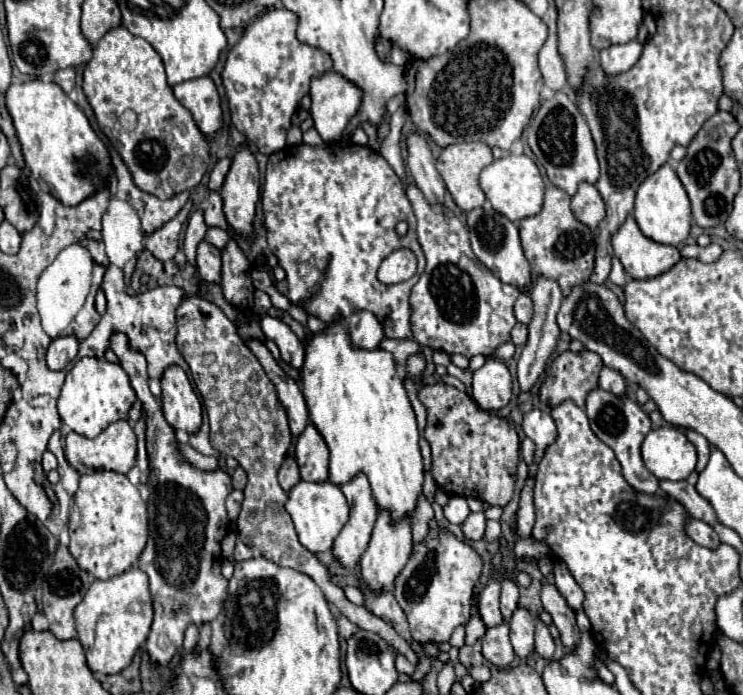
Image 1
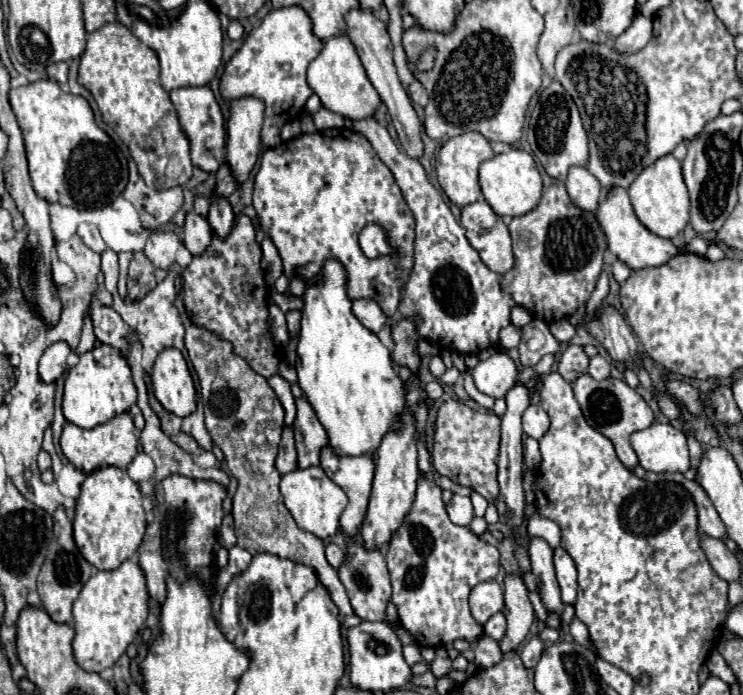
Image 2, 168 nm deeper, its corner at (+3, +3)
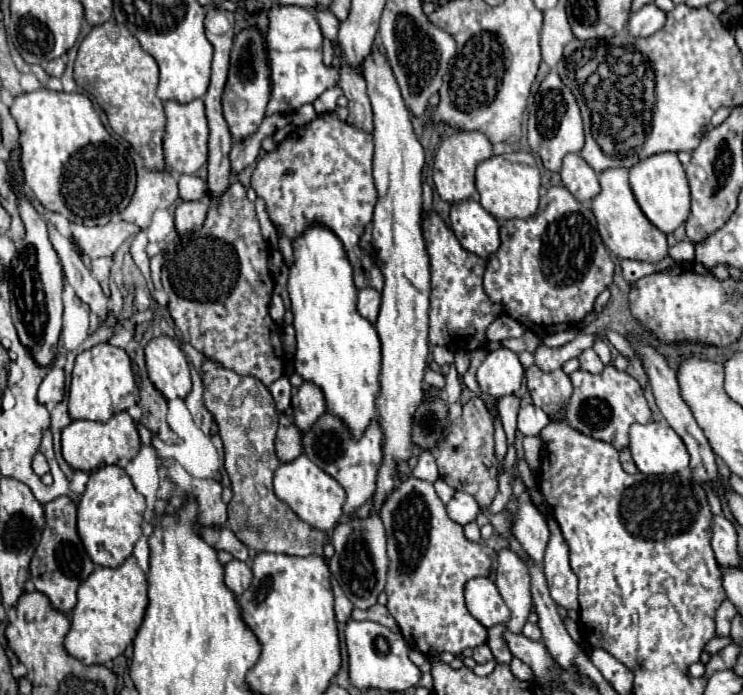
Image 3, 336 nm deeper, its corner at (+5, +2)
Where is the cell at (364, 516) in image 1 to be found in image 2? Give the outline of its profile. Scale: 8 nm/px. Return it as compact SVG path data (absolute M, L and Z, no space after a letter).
M332 445L322 447L320 451L320 467L324 469L324 473L338 485L344 489L344 493L348 495L348 507L342 511L340 517L340 527L346 535L354 537L360 531L360 525L366 517L366 509L368 509L368 499L370 499L370 489L372 489L372 479L374 479L374 455L372 453L364 453L358 457L350 457L350 455L336 455Z

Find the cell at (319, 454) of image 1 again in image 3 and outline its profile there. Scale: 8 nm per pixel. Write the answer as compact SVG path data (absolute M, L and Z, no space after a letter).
M304 382L298 388L298 394L292 398L292 418L298 430L304 434L314 426L314 422L326 412L326 402L318 386Z

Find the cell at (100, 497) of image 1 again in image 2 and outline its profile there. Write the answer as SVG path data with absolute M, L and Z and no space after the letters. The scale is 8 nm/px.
M100 467L92 471L82 483L74 515L74 541L84 559L100 571L118 569L136 553L145 531L146 514L138 483L118 467Z

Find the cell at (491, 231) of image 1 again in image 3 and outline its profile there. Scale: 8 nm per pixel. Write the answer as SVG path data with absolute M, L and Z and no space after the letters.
M476 200L454 202L450 212L450 224L462 248L484 260L500 248L498 220L490 212L486 212Z

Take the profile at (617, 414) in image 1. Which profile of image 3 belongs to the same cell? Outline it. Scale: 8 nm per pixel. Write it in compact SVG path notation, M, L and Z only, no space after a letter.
M606 366L600 374L576 370L570 374L570 380L574 386L572 398L566 406L566 418L570 426L586 436L610 442L618 452L628 448L628 428L634 422L646 424L652 418L640 384L626 372L618 372L614 366Z

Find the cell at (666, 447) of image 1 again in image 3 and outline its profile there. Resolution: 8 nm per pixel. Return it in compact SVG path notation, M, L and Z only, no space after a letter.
M664 420L630 426L630 452L632 448L642 474L676 474L690 464L682 438Z

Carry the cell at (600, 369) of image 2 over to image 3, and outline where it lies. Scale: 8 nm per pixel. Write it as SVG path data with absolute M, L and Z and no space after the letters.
M588 348L588 350L584 350L582 354L580 354L580 368L582 370L586 370L586 372L590 372L590 374L600 374L602 370L604 370L604 364L602 364L602 360L598 358L598 354L592 350L592 348Z

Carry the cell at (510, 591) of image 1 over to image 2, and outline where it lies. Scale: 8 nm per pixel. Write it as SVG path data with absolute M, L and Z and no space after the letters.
M496 613L494 617L490 617L488 623L484 625L484 633L488 637L492 637L494 641L502 641L502 637L506 633L506 617L504 617L504 613Z

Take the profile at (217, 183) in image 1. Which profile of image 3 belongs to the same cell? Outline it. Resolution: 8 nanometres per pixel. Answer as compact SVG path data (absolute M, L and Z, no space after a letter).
M200 98L178 104L176 100L164 102L166 108L166 136L164 136L164 156L166 164L176 174L194 174L208 160L208 118L206 108Z

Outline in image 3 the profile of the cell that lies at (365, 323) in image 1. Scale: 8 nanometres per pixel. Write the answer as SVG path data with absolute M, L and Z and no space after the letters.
M370 288L360 290L360 292L358 292L358 312L360 312L360 316L374 324L374 322L376 322L376 318L378 318L380 300L382 300L380 292L370 290Z

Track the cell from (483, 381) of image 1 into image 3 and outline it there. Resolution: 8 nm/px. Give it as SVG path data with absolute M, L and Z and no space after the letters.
M508 348L490 352L476 372L480 390L494 398L502 398L506 394L518 392L522 384L522 376L524 376L524 368L518 360L518 354L514 354Z

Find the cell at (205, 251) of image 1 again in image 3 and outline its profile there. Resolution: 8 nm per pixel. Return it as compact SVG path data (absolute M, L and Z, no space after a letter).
M208 198L196 200L196 202L182 202L176 208L176 230L178 230L178 234L184 236L184 234L190 234L194 230L200 230L204 226L208 206L210 206Z

